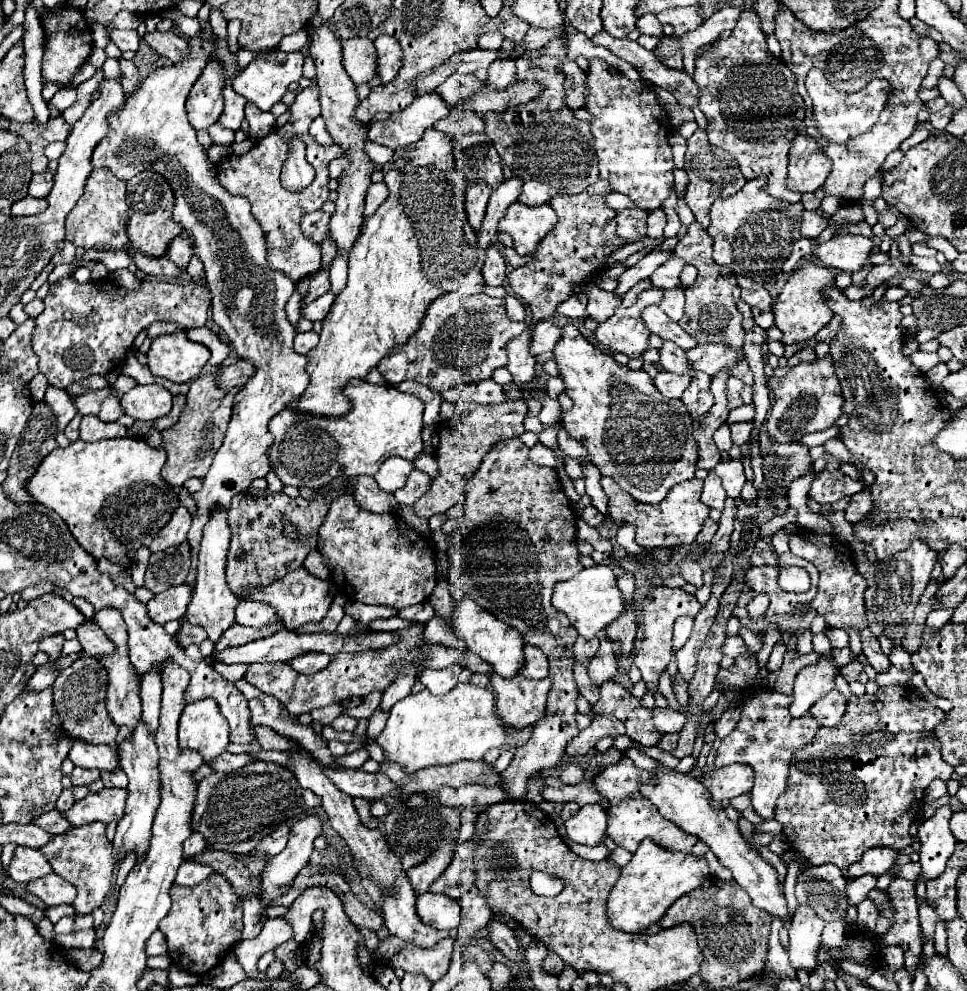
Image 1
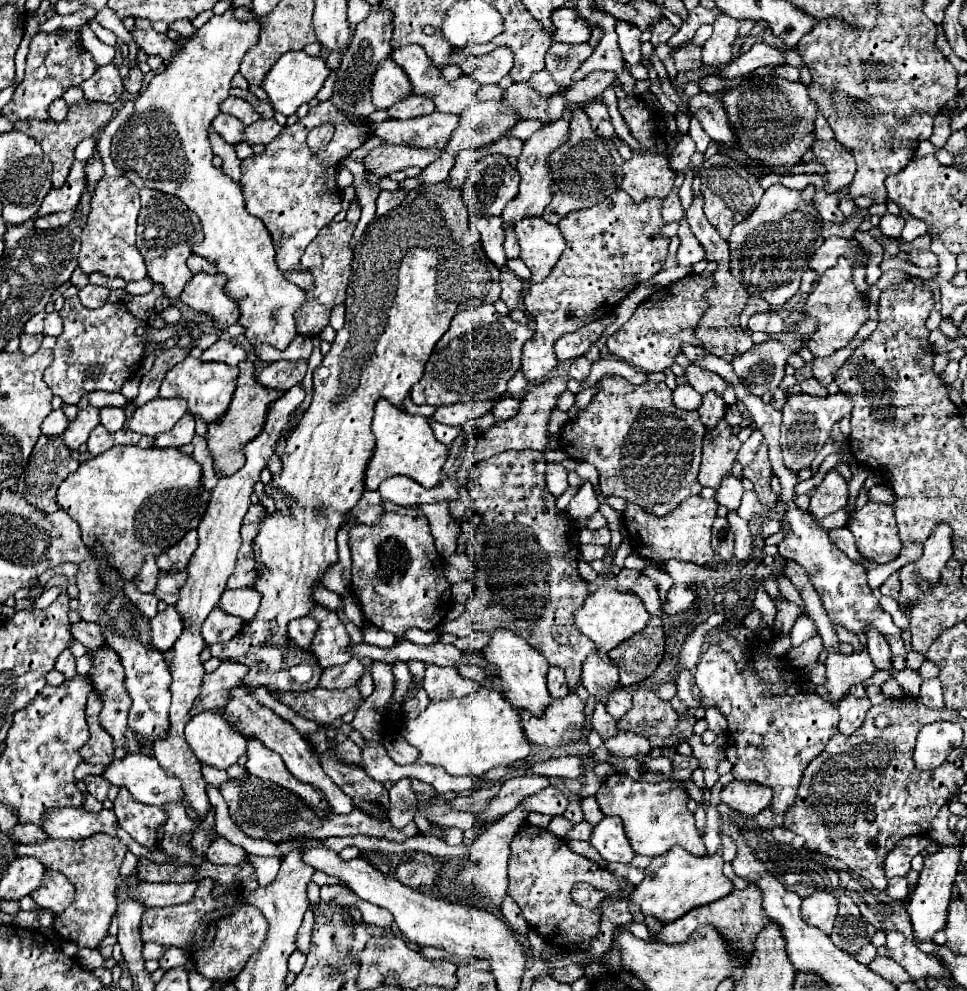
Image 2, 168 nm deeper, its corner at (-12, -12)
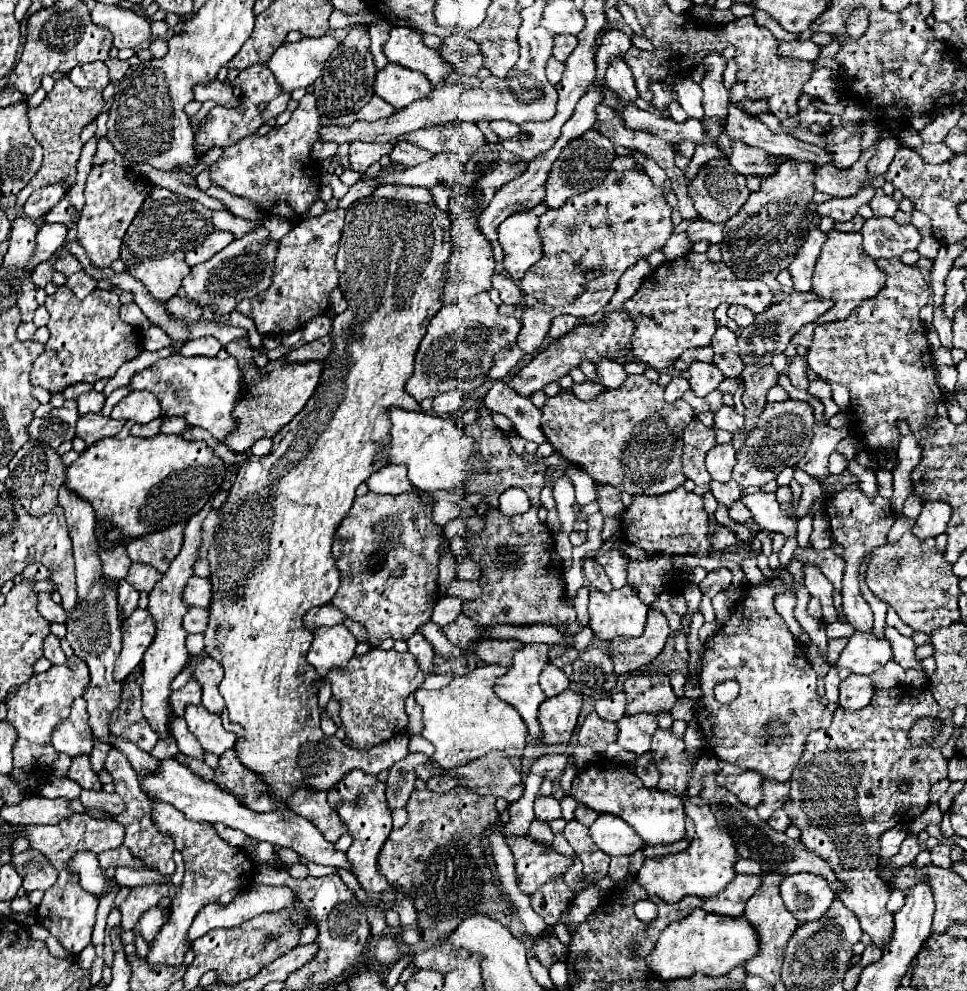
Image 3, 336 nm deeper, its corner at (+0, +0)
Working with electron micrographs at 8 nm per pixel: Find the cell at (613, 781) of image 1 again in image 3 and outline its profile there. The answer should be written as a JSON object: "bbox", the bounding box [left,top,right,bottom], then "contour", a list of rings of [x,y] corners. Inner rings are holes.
{"bbox":[568,766,684,844],"contour":[[[590,766],[572,780],[572,790],[568,796],[576,802],[588,806],[590,810],[604,810],[608,814],[620,816],[628,822],[644,840],[644,844],[674,844],[684,838],[684,802],[678,796],[664,796],[656,788],[646,790],[642,780],[624,766]]]}

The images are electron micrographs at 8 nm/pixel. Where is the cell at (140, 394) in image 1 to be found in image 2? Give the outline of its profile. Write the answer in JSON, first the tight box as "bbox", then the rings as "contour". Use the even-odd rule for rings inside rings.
{"bbox":[128,398,186,436],"contour":[[[154,398],[134,412],[134,416],[128,420],[128,428],[138,434],[156,436],[172,430],[186,410],[186,402],[180,398]]]}

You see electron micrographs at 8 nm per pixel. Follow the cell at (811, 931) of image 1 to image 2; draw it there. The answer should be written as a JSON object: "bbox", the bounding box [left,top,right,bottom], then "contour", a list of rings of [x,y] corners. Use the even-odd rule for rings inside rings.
{"bbox":[802,892,838,934],"contour":[[[814,892],[802,900],[802,920],[810,926],[820,928],[824,934],[832,934],[838,900],[828,892]]]}

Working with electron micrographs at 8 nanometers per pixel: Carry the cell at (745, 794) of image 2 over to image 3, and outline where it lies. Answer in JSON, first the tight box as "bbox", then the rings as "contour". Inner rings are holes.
{"bbox":[716,770,762,808],"contour":[[[754,770],[744,772],[740,776],[716,776],[716,784],[728,788],[738,800],[750,808],[756,808],[762,802],[762,776]]]}

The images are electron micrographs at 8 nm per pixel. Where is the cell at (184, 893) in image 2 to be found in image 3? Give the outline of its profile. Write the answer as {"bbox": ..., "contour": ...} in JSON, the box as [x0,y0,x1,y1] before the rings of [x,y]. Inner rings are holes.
{"bbox":[68,852,116,896],"contour":[[[76,852],[72,860],[68,860],[68,872],[78,876],[80,886],[86,892],[92,892],[96,896],[102,892],[110,892],[112,886],[116,886],[116,882],[106,882],[106,874],[100,870],[98,856],[94,852]]]}

